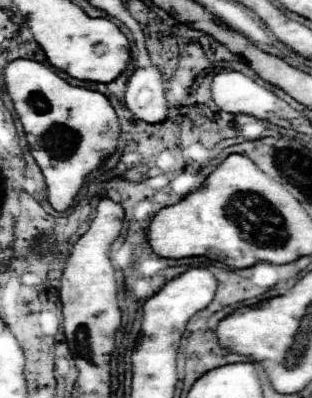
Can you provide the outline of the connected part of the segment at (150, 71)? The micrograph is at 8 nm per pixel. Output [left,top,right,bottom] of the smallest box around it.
[125,65,167,123]

